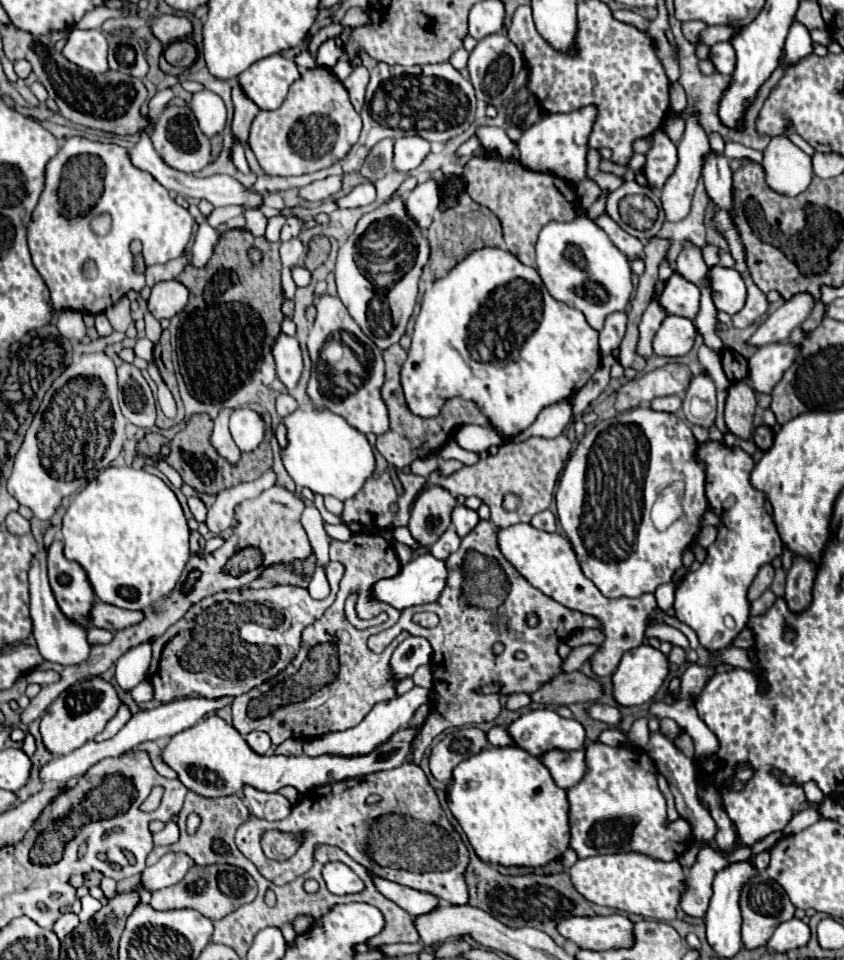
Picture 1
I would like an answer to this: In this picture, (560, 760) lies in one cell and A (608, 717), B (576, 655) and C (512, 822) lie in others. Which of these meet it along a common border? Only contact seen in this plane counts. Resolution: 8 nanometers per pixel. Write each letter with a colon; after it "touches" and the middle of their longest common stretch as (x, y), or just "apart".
A: apart
B: apart
C: touches (550, 775)

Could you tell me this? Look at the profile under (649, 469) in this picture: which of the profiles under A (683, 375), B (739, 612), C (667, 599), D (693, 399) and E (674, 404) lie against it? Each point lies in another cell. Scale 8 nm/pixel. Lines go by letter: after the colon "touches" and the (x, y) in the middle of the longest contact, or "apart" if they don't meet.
A: touches (632, 407)
B: touches (705, 475)
C: touches (661, 584)
D: touches (686, 419)
E: touches (663, 410)

